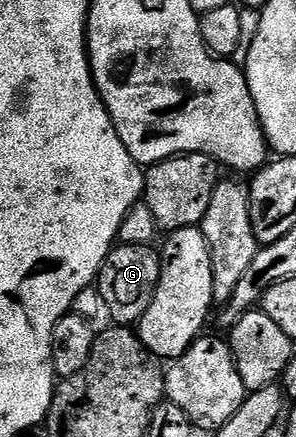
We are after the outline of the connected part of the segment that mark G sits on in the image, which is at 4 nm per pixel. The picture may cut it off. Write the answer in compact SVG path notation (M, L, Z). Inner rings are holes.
M117 244L108 252L108 257L102 263L98 288L107 316L112 316L111 320L115 324L132 327L146 315L160 282L162 257L154 250L152 245Z

